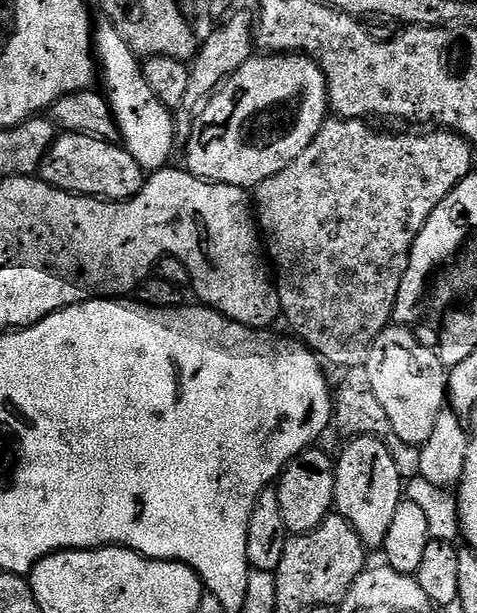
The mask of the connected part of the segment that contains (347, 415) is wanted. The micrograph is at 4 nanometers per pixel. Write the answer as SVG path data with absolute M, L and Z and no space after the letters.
M346 368L340 373L341 381L336 381L335 391L333 392L333 424L335 432L344 438L356 438L358 436L376 436L377 439L388 443L391 454L395 458L395 466L399 466L399 474L402 481L408 482L421 474L419 470L419 458L421 457L420 447L416 444L403 442L399 437L393 435L391 422L387 422L387 413L383 411L383 405L379 403L379 398L375 398L375 390L371 390L371 378L367 375L364 368Z

